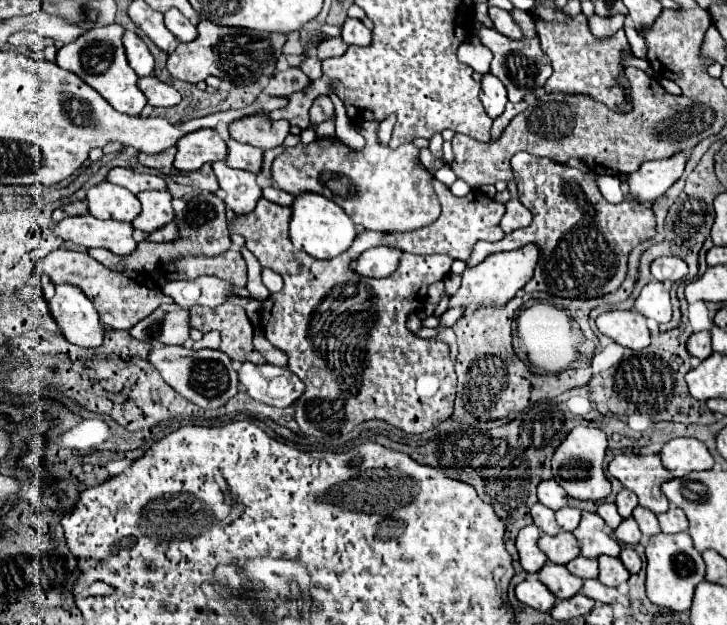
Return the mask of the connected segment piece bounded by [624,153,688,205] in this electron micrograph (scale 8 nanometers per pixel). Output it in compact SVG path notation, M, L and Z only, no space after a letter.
M686 153L672 155L670 159L662 161L646 161L640 165L638 171L626 175L624 191L628 199L648 205L660 195L666 193L666 189L678 181L678 177L684 171L686 165Z

